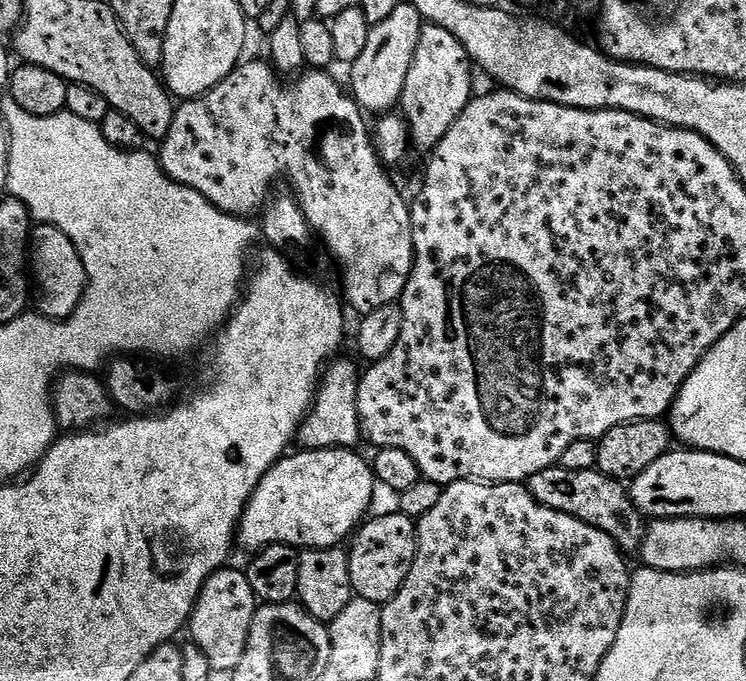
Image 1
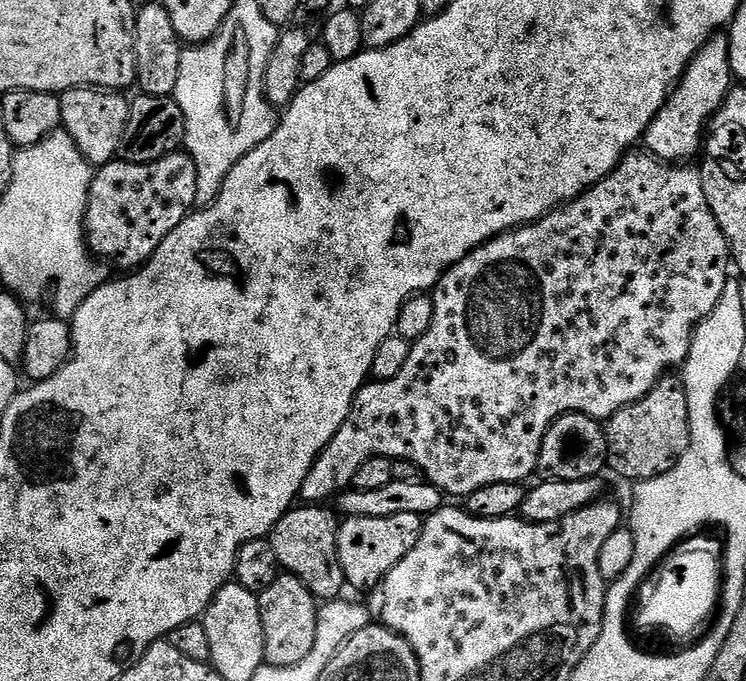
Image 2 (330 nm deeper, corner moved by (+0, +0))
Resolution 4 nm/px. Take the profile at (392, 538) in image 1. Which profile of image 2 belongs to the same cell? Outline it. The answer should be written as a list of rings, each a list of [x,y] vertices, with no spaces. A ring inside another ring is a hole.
[[[390,514],[386,518],[347,517],[339,525],[338,558],[342,562],[345,585],[351,588],[379,589],[384,579],[418,546],[425,517],[418,514]]]

